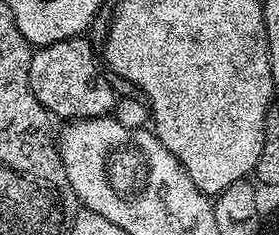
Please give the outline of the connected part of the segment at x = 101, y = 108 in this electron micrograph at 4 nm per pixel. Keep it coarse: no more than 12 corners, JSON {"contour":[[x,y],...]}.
{"contour":[[88,39],[39,46],[30,87],[55,119],[104,118],[114,86]]}

